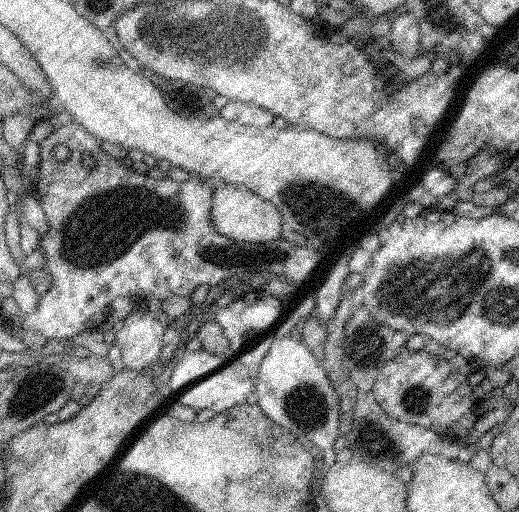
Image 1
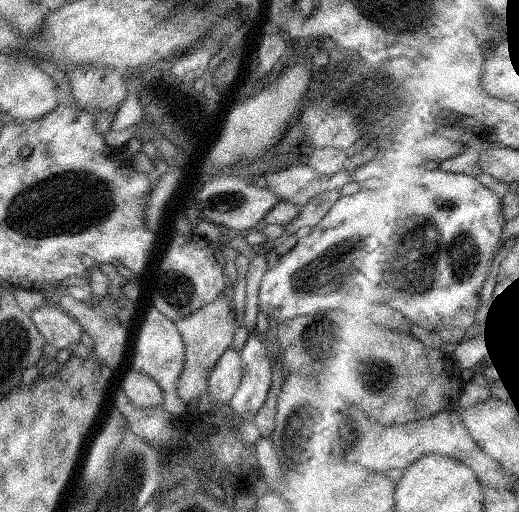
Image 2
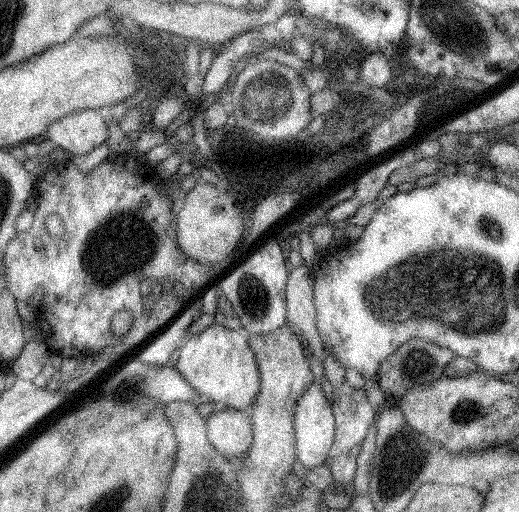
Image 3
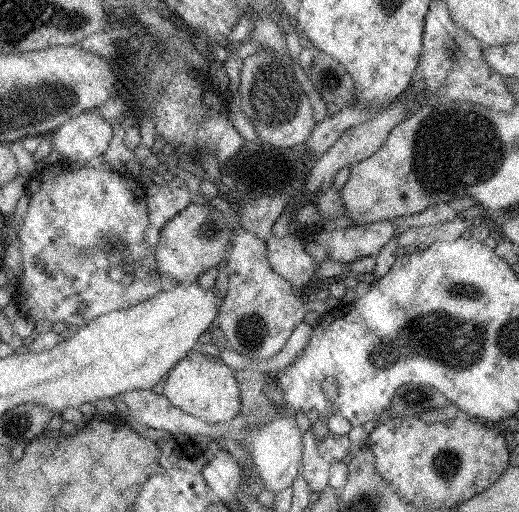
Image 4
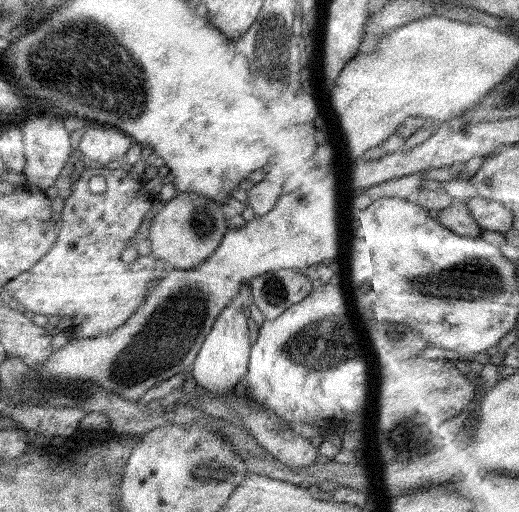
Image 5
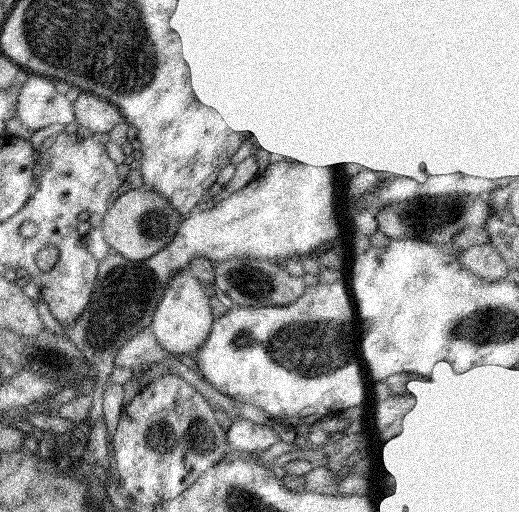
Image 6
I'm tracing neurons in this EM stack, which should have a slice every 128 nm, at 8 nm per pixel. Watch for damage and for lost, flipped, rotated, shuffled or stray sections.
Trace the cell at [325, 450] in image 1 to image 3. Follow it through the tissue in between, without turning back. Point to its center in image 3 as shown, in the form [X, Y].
[315, 422]

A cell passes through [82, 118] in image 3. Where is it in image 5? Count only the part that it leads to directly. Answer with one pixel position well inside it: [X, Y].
[105, 145]

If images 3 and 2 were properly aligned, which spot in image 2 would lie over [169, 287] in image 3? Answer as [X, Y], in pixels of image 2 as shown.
[109, 251]

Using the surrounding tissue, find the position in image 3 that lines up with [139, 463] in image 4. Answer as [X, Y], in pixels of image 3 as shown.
[147, 436]

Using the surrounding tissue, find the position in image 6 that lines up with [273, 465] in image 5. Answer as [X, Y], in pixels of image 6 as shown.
[239, 442]

